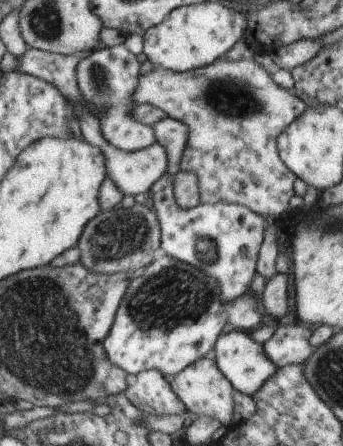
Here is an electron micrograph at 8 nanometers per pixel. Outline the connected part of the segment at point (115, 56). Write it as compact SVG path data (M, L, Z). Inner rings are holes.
M121 44L119 46L99 47L98 50L83 57L76 67L76 82L81 96L89 102L89 106L101 110L101 112L97 114L97 118L100 118L100 126L103 128L104 138L108 140L109 144L124 152L141 151L156 142L153 126L141 123L139 120L132 118L132 114L135 112L133 96L135 96L136 87L139 85L138 78L141 76L139 70L140 66L141 64L137 61L136 56L134 56L124 44Z

